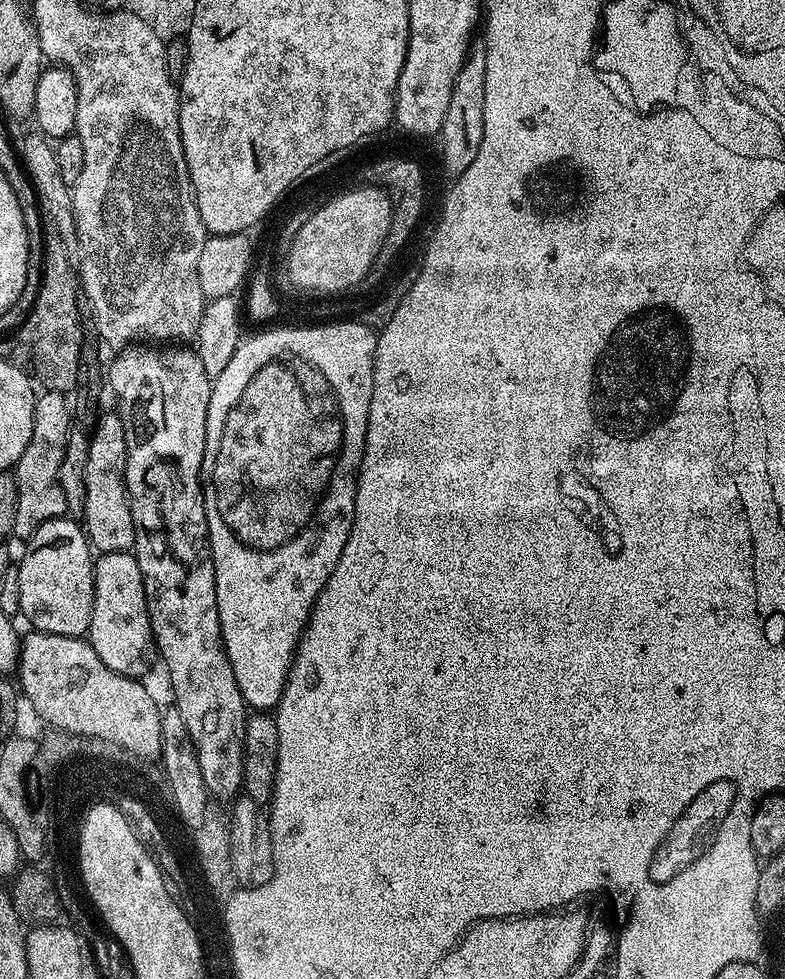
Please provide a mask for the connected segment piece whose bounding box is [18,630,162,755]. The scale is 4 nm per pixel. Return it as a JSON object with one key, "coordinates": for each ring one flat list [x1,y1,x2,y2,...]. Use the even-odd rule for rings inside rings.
{"coordinates":[[35,630,29,631,29,636,25,635,20,642,20,667,18,669,18,677,20,676,20,684,24,687,22,692,23,699,34,702,37,708,40,708,39,713,43,717,48,716,49,722,55,720,57,724,67,725,67,728,76,729,77,734,82,732,95,733,96,736,106,735,106,742,118,742,120,744,128,744,130,748,135,748,141,755,157,755,162,746,162,726,160,725,160,714,162,711,161,705,156,705,156,700,143,688,139,679,131,676,123,676,114,670,110,670,110,666,106,666,106,662,102,662,102,658,98,658,98,654,94,654,92,645,87,639,79,636,63,636,62,634,50,634,49,632,38,632]]}

